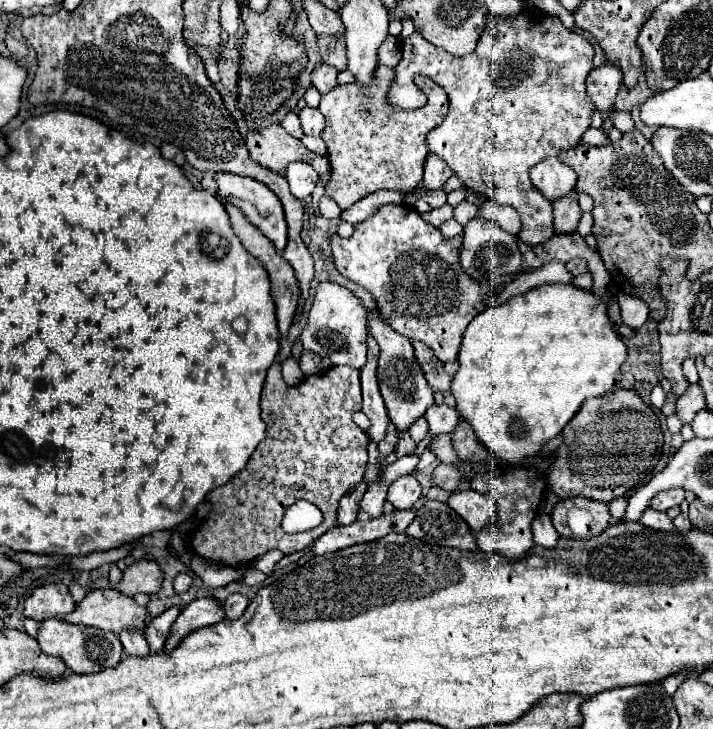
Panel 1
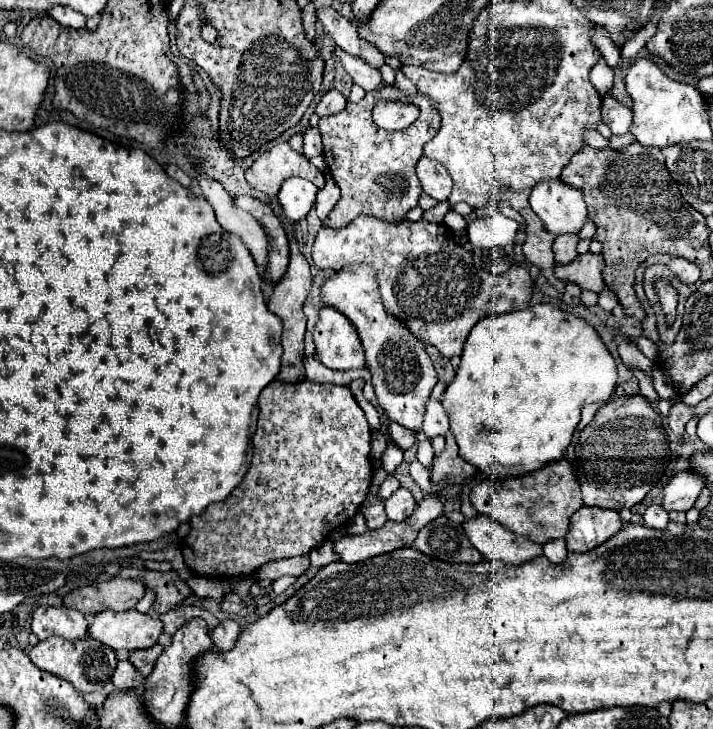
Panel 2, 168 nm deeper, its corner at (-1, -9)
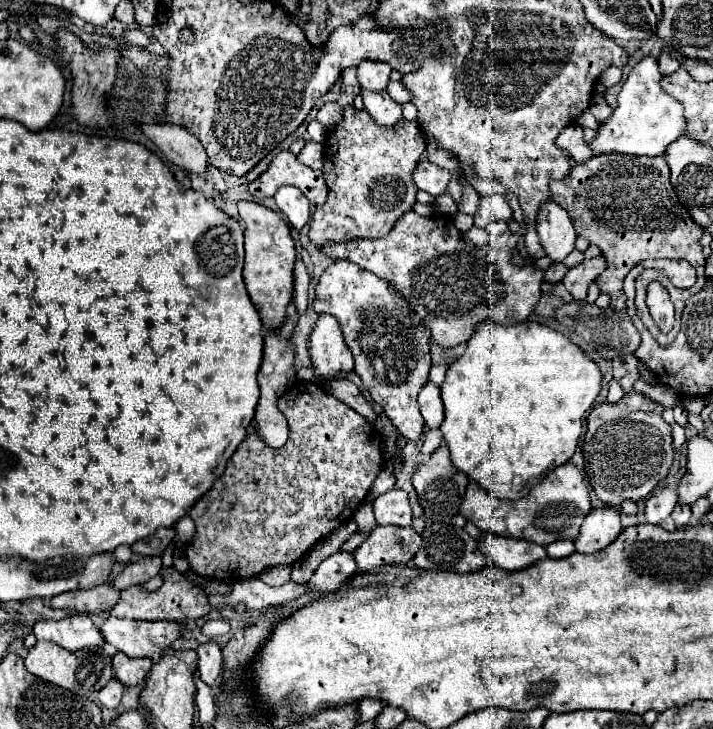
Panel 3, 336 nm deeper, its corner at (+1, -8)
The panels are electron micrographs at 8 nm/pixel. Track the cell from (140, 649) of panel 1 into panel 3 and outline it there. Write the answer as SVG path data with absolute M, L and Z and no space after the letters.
M111 679L101 691L99 691L99 701L101 705L105 705L107 709L115 709L121 703L121 695L123 695L123 685L119 685L117 679Z

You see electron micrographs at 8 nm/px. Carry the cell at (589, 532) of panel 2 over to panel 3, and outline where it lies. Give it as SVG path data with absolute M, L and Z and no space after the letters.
M593 509L581 525L581 533L575 539L575 547L579 553L603 551L619 537L621 531L623 527L617 509Z

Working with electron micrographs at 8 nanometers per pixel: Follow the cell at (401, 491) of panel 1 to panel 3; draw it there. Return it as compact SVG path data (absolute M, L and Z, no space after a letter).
M391 489L379 495L373 501L373 513L375 513L377 525L397 525L397 527L411 525L409 499L407 499L407 493L401 489Z

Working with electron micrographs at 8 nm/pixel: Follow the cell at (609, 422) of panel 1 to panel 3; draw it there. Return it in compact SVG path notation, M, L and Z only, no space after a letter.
M631 391L623 395L621 401L617 403L601 403L597 405L589 417L587 417L587 433L583 439L583 457L585 457L585 473L589 477L589 483L595 491L595 495L609 507L619 507L625 499L631 501L641 501L645 499L657 485L645 483L645 473L647 481L663 481L669 473L669 467L673 463L673 445L671 445L671 425L665 423L663 407L651 401L645 393Z

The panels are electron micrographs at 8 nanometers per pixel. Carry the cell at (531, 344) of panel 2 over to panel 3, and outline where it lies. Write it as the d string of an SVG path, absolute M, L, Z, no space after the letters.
M485 321L469 339L467 351L447 369L441 385L445 421L439 429L451 451L451 463L495 499L519 499L531 479L573 457L583 431L583 417L599 391L601 373L597 363L587 359L565 335L531 321L507 327Z

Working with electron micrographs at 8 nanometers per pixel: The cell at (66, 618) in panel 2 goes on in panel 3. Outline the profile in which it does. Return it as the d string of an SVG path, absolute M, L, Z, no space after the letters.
M77 615L63 621L39 621L33 629L33 635L37 639L53 641L67 651L79 651L93 645L101 647L105 643L101 631L87 615Z

